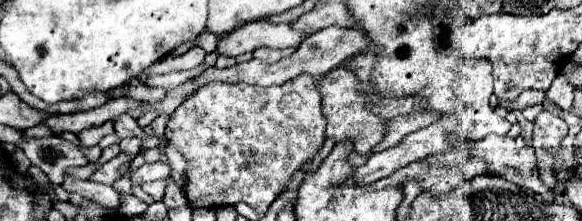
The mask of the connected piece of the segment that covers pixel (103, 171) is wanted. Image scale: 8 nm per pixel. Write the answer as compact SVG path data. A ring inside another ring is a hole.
M117 155L115 159L111 159L111 161L107 161L105 165L101 165L89 179L91 181L99 181L99 183L109 183L109 185L113 185L121 175L119 175L119 167L127 161L129 157L127 155Z

